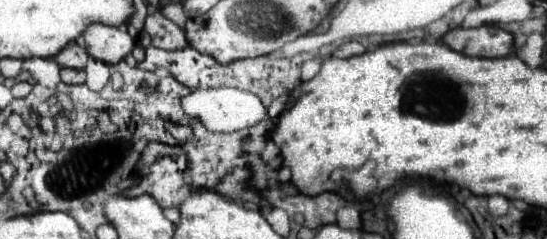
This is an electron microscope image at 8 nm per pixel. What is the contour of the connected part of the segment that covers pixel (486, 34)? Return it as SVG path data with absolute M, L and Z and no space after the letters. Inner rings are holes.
M481 25L473 29L457 27L443 35L443 43L469 57L505 57L511 53L513 37L495 25Z

